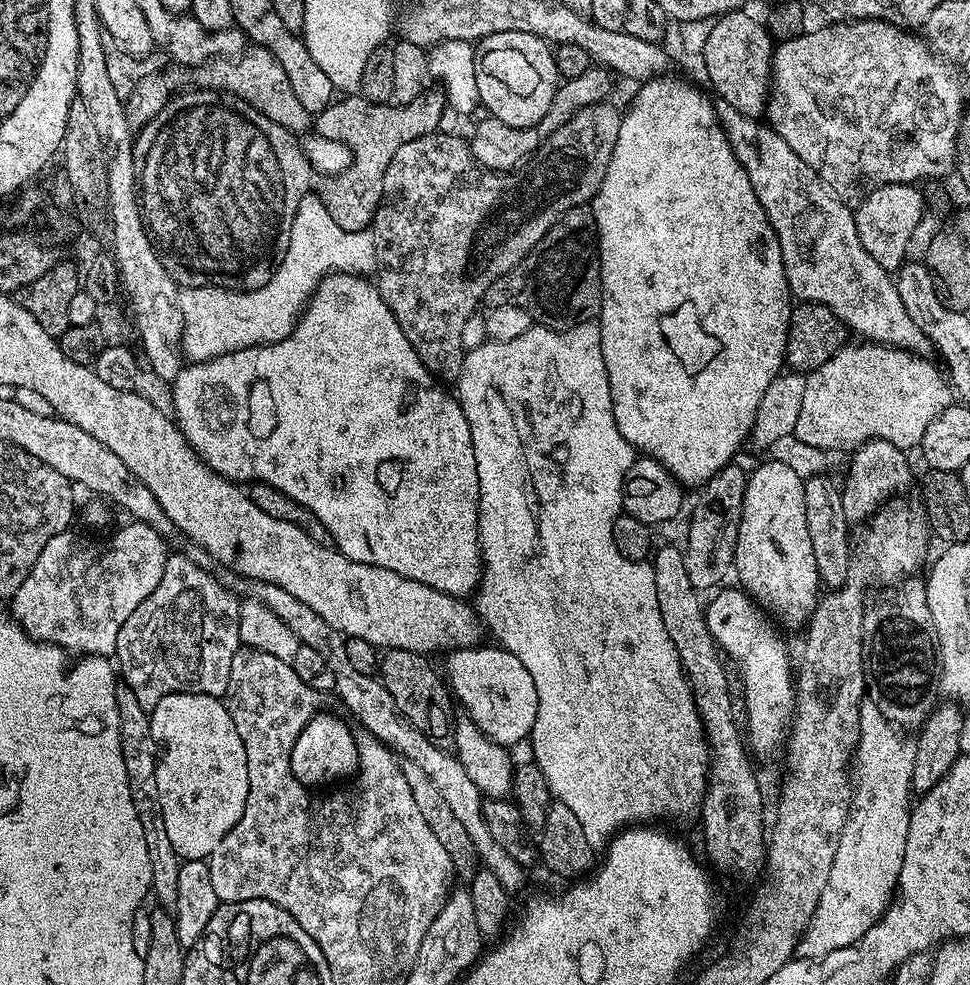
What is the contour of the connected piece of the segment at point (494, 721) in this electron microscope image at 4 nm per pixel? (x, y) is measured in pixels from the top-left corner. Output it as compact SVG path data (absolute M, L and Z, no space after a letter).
M477 646L474 648L453 649L447 653L447 660L442 667L445 681L451 690L453 697L466 708L467 717L496 744L513 746L520 740L526 740L532 733L534 722L537 721L538 696L537 686L534 684L529 670L522 665L520 660L499 646L484 648Z

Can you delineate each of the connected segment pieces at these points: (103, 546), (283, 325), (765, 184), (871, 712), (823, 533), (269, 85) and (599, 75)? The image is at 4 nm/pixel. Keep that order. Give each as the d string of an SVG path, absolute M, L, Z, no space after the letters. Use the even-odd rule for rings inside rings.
M128 522L125 528L118 529L116 536L110 537L109 540L91 540L88 536L79 536L75 530L69 530L50 538L50 542L46 542L42 554L38 554L38 562L34 562L30 574L26 574L22 586L18 586L18 590L12 596L10 601L11 619L20 625L26 635L31 636L33 640L39 640L42 644L57 644L69 654L77 652L75 655L80 658L86 656L111 657L116 650L118 630L122 630L122 622L126 622L126 618L130 618L130 614L134 614L134 610L138 606L142 606L142 602L146 602L146 598L150 598L150 594L154 594L154 586L158 586L158 582L162 582L162 570L166 570L166 562L170 555L170 549L164 539L166 539L165 533L154 530L149 524L139 522Z
M306 198L298 202L297 214L300 215L300 228L290 226L290 246L286 246L286 254L282 262L276 268L273 278L276 284L270 282L272 294L272 310L268 312L268 324L276 324L276 332L292 332L297 320L300 319L300 313L303 312L308 299L312 297L312 292L320 285L320 279L327 276L333 270L341 272L354 272L357 274L372 274L376 271L376 251L372 241L371 231L351 232L342 230L334 218L324 220L326 206L319 198Z
M717 99L714 107L716 119L720 121L721 128L728 136L739 164L746 170L754 194L766 212L772 232L778 238L779 249L782 250L783 270L793 297L803 303L827 306L849 331L855 335L857 333L860 335L857 337L865 341L899 348L913 354L927 353L930 345L926 334L914 323L914 318L906 314L906 306L902 306L902 298L898 298L895 279L885 268L878 266L878 262L874 262L870 254L866 254L866 246L858 238L853 209L841 202L823 180L823 175L802 161L767 123L742 115L722 99Z
M867 698L862 702L860 707L860 723L866 726L866 730L861 731L860 741L856 743L856 751L854 753L854 799L852 801L852 810L848 813L848 821L840 835L838 842L838 854L834 854L834 866L830 866L830 882L828 888L822 894L822 898L818 902L818 906L814 910L812 920L808 923L808 929L804 931L804 935L800 937L799 955L804 958L819 958L830 954L834 950L842 950L850 948L853 944L859 942L861 938L870 930L870 926L874 926L880 917L887 911L889 904L894 899L894 893L897 891L900 883L900 871L902 870L902 858L906 854L906 834L908 833L908 814L910 811L910 789L912 787L912 775L914 774L914 750L915 743L911 739L904 740L905 733L899 727L886 719L882 714L882 710L878 710L878 706L874 706L874 702Z
M808 476L804 482L806 494L806 526L810 526L810 546L814 546L814 563L818 565L821 581L829 589L844 587L854 568L854 542L848 538L848 516L844 513L844 500L840 497L840 488L828 476Z
M253 47L235 58L216 60L207 66L197 67L193 72L196 72L192 76L193 82L196 83L193 85L197 89L223 90L229 97L245 100L266 118L270 118L270 122L278 122L278 126L288 132L307 133L313 127L313 113L308 112L306 106L302 106L299 101L298 94L294 94L294 86L290 86L290 77L286 75L286 70L282 70L282 62L278 62L278 58L274 58L274 54L270 54L265 48Z
M593 66L586 70L586 74L578 74L578 78L564 80L551 93L546 114L540 119L539 125L534 128L506 126L506 122L499 120L495 114L489 114L484 121L475 125L476 133L470 136L472 159L481 169L490 172L508 174L519 169L516 167L520 163L523 165L529 158L535 157L540 145L544 143L547 133L558 130L558 126L566 126L566 122L570 122L570 118L574 118L574 114L578 114L578 110L591 104L607 101L609 99L608 91L612 88L612 80L614 81L613 73L603 66Z

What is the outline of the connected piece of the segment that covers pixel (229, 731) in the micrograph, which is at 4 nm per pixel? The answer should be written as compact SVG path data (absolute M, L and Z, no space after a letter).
M170 694L164 696L158 706L154 706L150 713L152 733L158 745L158 759L156 761L156 777L158 778L158 798L162 802L162 822L166 822L166 835L170 837L170 846L174 846L181 861L207 860L214 850L218 850L218 842L234 830L238 818L242 818L242 810L246 810L246 794L250 790L250 778L246 770L246 746L242 738L238 738L238 730L228 713L227 703L223 699L206 694Z

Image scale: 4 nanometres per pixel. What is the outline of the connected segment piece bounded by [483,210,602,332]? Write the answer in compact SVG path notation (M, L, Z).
M573 210L567 216L557 220L552 229L542 238L542 242L538 242L538 246L534 246L530 254L522 258L518 266L514 266L514 270L510 270L505 276L494 281L485 294L483 303L488 308L507 304L518 306L518 310L526 310L526 314L530 314L537 325L552 328L556 332L564 332L567 328L587 320L596 320L602 306L602 282L600 281L600 249L591 211Z

